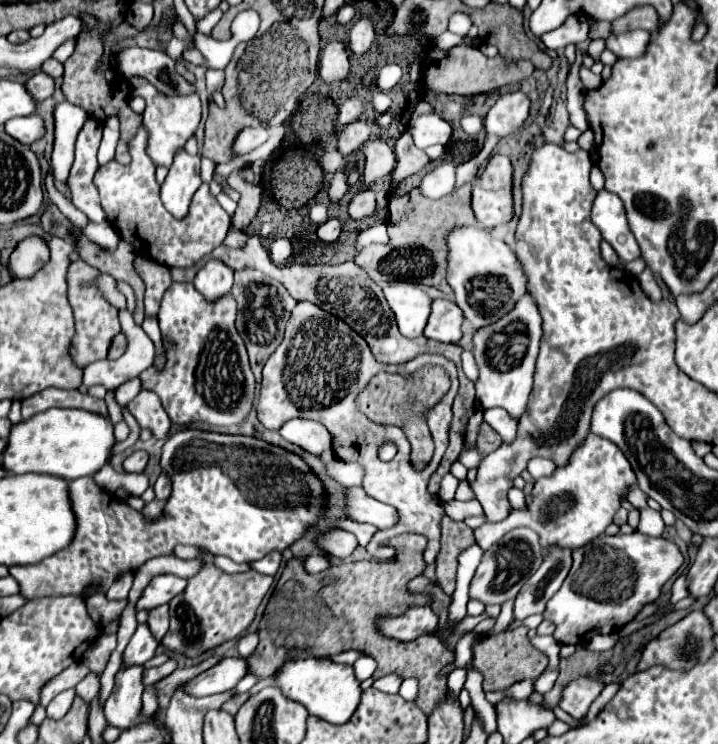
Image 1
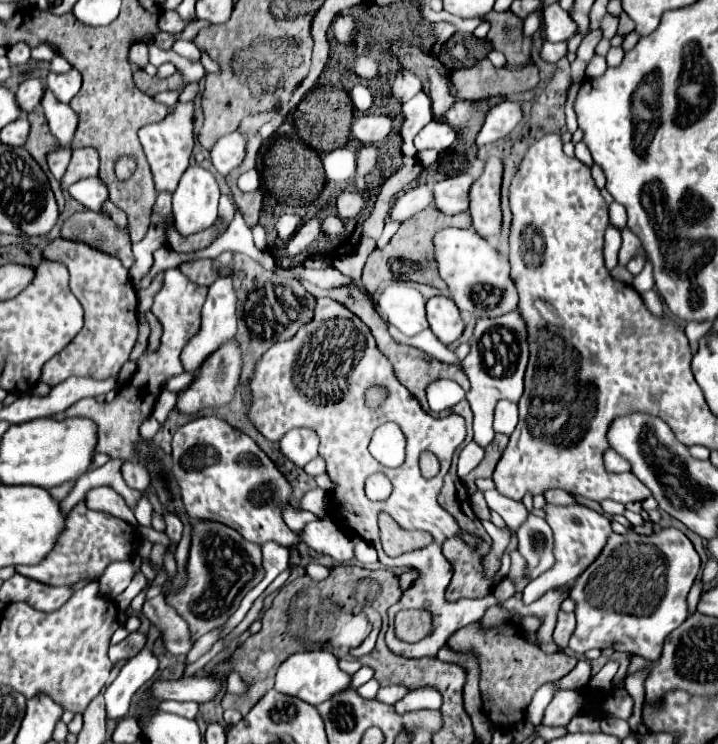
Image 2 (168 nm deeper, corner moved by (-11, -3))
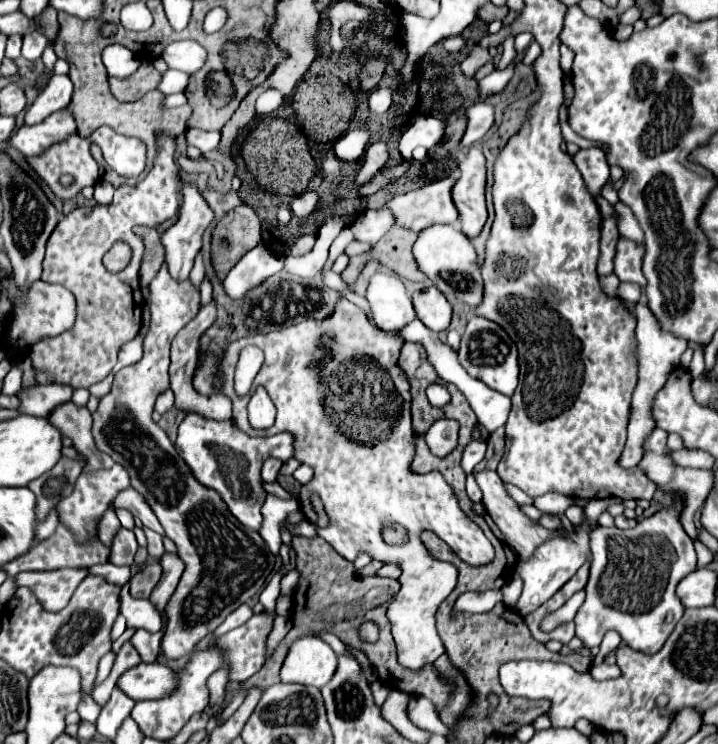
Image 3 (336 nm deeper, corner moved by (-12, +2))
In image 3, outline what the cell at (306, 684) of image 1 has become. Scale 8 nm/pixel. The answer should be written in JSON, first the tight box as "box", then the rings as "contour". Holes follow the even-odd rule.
{"box":[280,636,338,688],"contour":[[[304,636],[290,646],[280,670],[280,680],[322,688],[330,682],[336,666],[338,656],[322,638]]]}

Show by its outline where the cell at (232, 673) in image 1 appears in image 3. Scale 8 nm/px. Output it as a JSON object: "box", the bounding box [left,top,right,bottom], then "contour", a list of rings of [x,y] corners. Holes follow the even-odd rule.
{"box":[118,664,178,700],"contour":[[[138,664],[124,672],[118,680],[118,688],[134,700],[160,700],[176,690],[178,674],[160,664]]]}

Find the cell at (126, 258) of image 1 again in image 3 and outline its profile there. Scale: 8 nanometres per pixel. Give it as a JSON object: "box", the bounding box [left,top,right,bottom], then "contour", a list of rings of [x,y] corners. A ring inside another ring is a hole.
{"box":[132,226,164,288],"contour":[[[134,226],[132,232],[144,240],[144,256],[140,264],[139,278],[141,288],[148,288],[152,278],[164,264],[164,246],[160,246],[160,236],[156,234],[156,228]]]}

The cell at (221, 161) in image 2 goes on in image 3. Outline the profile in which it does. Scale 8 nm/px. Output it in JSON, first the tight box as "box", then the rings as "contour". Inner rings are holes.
{"box":[188,128,220,152],"contour":[[[188,128],[188,144],[200,148],[200,152],[212,152],[220,144],[220,132],[202,132],[198,128]]]}

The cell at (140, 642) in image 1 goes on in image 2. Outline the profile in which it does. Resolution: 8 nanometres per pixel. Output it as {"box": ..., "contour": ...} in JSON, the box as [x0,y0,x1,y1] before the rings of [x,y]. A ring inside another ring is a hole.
{"box":[103,647,157,721],"contour":[[[147,647],[135,657],[131,657],[119,671],[117,679],[103,693],[107,719],[113,721],[123,719],[131,709],[131,697],[141,685],[145,685],[155,675],[155,671],[157,671],[157,659]]]}

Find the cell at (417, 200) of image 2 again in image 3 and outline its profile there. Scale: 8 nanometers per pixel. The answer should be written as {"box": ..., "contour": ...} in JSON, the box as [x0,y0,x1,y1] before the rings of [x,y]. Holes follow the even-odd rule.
{"box":[350,208,394,244],"contour":[[[380,208],[380,210],[368,210],[368,212],[364,212],[352,224],[350,230],[354,232],[354,238],[358,242],[372,242],[372,244],[376,244],[392,226],[394,226],[392,210]]]}

